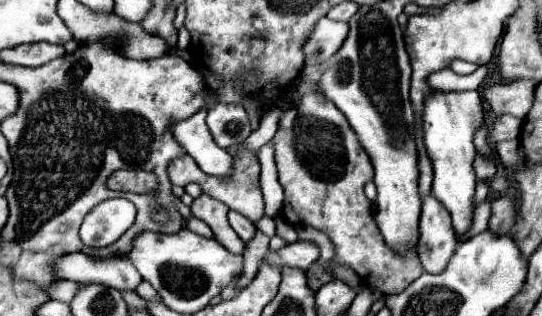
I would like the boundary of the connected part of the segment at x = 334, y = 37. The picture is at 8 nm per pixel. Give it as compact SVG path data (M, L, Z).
M322 18L314 26L310 38L306 40L306 46L304 46L306 64L326 62L330 56L334 56L338 52L338 48L346 40L346 36L348 36L346 22L334 22L330 18Z

